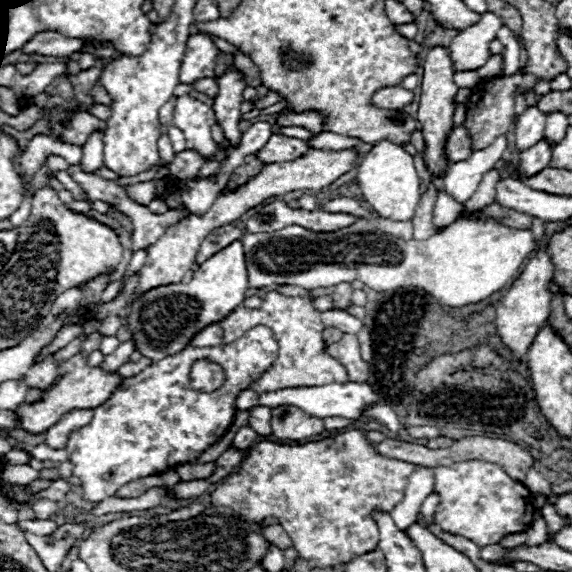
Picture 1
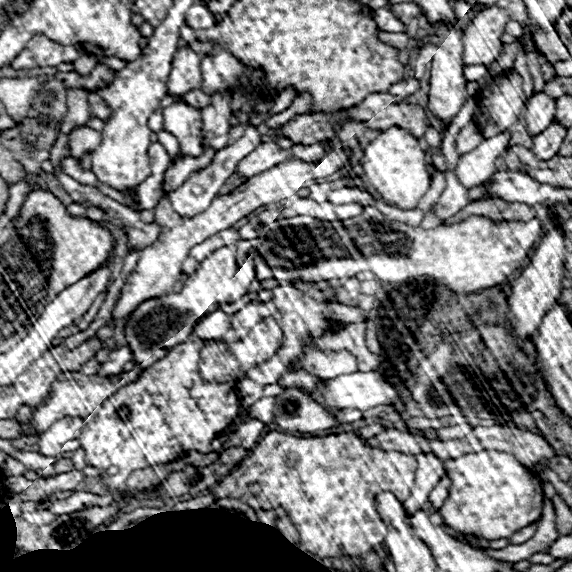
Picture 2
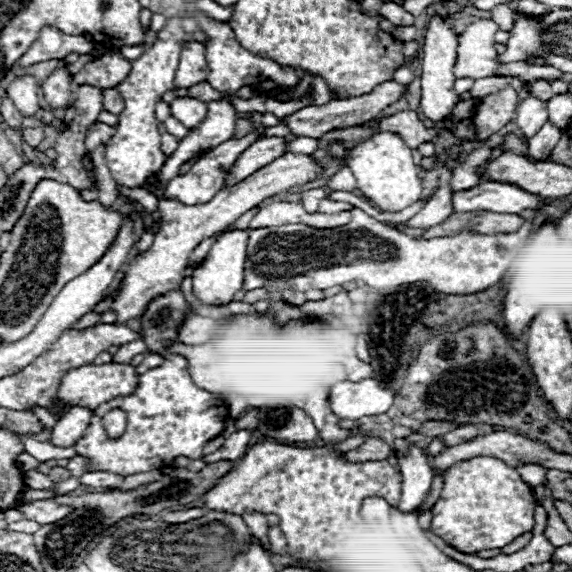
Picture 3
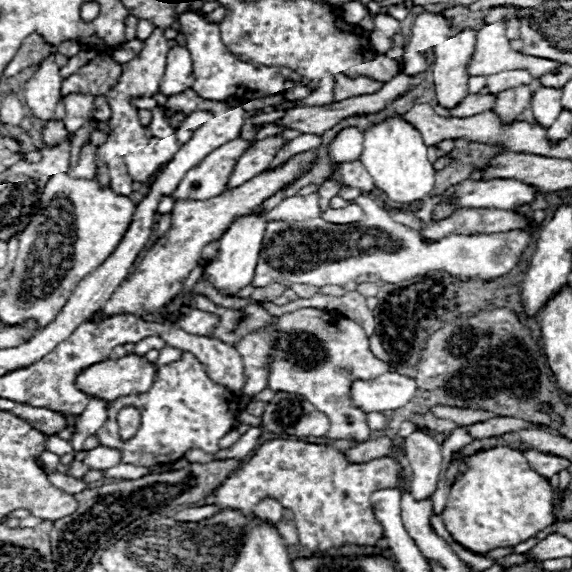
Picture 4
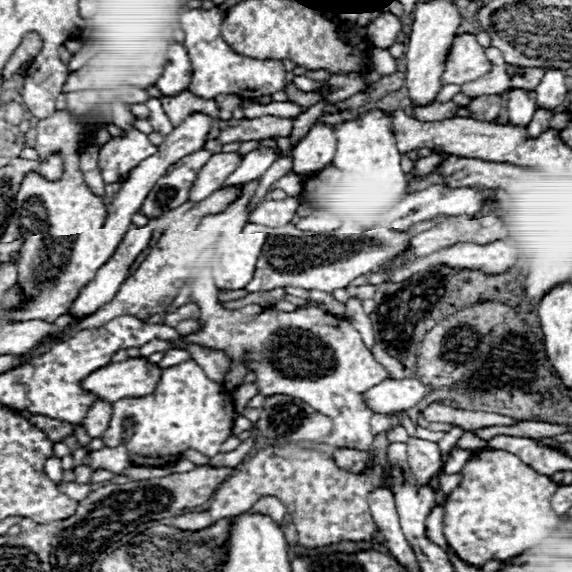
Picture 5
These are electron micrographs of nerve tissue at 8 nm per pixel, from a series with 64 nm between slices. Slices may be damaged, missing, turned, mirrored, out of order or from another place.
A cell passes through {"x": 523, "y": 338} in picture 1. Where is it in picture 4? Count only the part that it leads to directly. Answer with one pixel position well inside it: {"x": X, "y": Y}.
{"x": 549, "y": 270}

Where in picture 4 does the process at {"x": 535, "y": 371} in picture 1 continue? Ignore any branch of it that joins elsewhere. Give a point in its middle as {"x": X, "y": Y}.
{"x": 567, "y": 340}

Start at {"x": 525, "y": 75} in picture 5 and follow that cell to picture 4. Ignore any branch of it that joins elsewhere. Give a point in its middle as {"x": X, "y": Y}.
{"x": 560, "y": 78}

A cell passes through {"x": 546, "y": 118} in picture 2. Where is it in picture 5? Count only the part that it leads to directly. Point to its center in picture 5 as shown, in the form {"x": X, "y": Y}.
{"x": 521, "y": 105}

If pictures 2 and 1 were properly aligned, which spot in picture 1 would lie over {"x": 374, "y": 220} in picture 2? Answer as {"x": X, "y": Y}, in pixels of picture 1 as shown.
{"x": 365, "y": 229}

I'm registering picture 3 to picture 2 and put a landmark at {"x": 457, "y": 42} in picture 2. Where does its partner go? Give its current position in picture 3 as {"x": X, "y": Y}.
{"x": 448, "y": 51}

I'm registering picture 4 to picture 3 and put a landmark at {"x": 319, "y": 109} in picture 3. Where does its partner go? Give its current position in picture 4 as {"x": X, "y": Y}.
{"x": 333, "y": 104}

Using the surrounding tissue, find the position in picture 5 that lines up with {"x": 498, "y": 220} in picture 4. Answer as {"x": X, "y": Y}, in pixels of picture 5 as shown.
{"x": 498, "y": 224}

